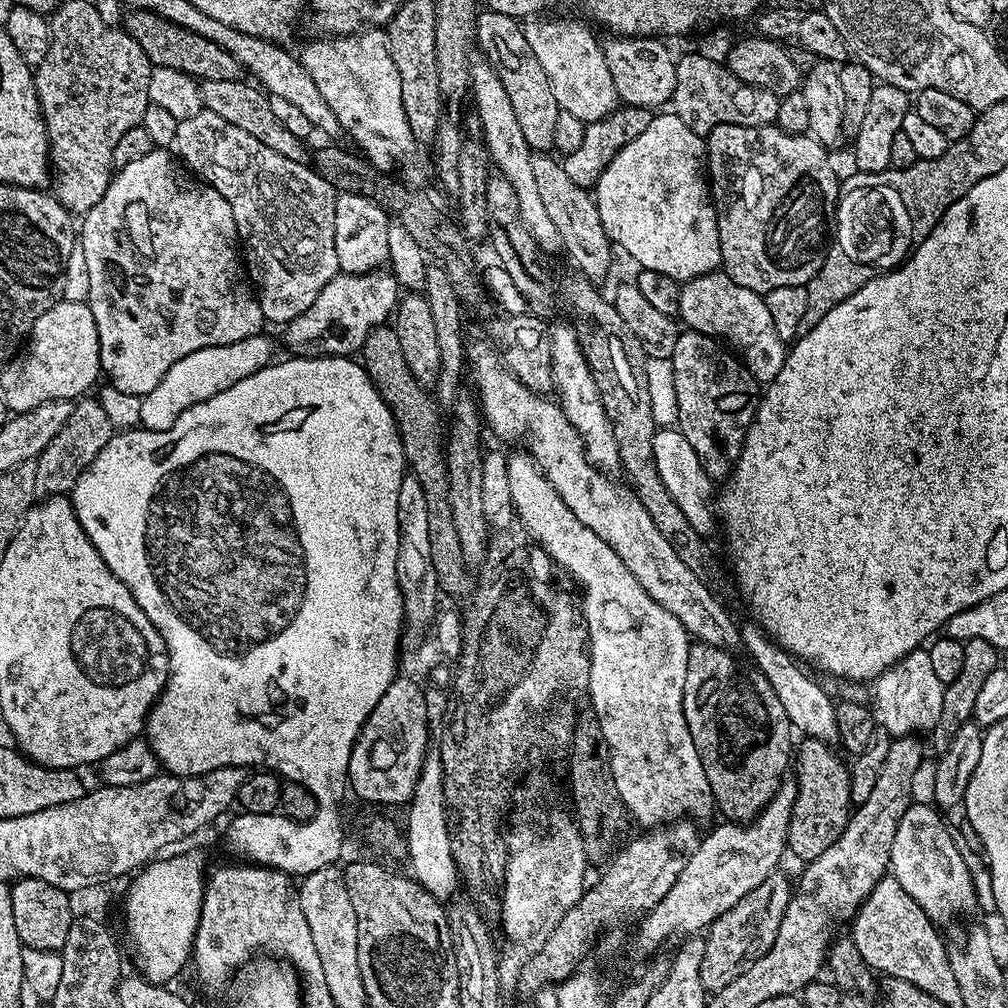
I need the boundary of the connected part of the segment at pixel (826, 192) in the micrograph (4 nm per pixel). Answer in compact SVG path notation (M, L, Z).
M775 123L763 124L762 126L738 126L737 124L719 124L708 132L706 137L706 175L710 181L712 202L716 206L716 217L718 218L718 238L720 239L720 262L722 271L738 286L746 286L746 290L754 290L758 293L766 293L770 290L778 290L778 286L807 286L814 274L822 266L822 262L828 253L830 237L834 232L834 221L836 218L836 206L842 195L842 188L836 185L836 172L828 161L829 149L821 144L819 140L808 134L795 136L784 132L776 127Z

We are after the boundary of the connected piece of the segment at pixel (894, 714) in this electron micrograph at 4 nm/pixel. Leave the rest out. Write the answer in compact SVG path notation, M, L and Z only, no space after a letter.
M917 650L906 654L894 666L887 668L874 681L870 704L874 709L877 725L889 736L915 736L931 733L942 715L942 698L945 684L938 682L927 651Z

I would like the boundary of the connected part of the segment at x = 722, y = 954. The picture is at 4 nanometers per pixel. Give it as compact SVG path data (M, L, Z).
M773 874L762 882L738 906L726 910L713 924L708 925L703 937L705 949L701 964L701 986L705 993L720 992L730 982L734 982L737 974L753 964L770 946L774 946L774 938L778 934L778 926L782 926L782 914L786 914L786 906L790 902L794 888L781 874Z

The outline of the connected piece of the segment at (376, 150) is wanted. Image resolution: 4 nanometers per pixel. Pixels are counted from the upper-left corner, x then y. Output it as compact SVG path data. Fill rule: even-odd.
M368 30L356 34L356 58L360 58L360 62L352 60L352 54L346 54L343 38L313 39L308 42L312 44L299 50L298 57L338 118L341 129L346 136L348 132L367 163L375 165L379 173L398 174L405 184L420 186L424 184L424 168L420 165L421 149L410 130L410 122L406 120L406 110L402 110L402 78L398 78L398 70L391 66L368 68L386 52L381 33L379 36L376 32L379 31ZM371 82L374 82L374 86Z

